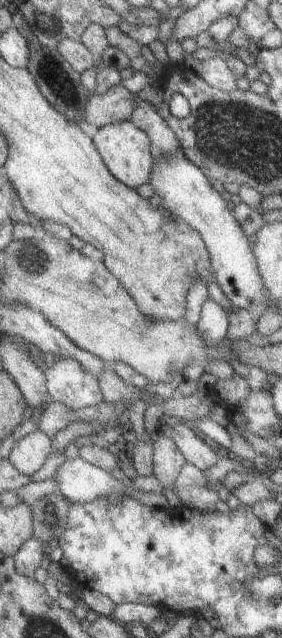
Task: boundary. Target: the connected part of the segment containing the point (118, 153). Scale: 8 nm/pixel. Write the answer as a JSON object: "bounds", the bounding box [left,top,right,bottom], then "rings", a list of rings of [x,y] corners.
{"bounds":[94,120,158,188],"rings":[[[133,120],[95,130],[94,139],[101,155],[104,155],[105,161],[117,179],[129,184],[132,188],[141,187],[152,181],[152,173],[158,163],[152,152],[152,137]]]}

